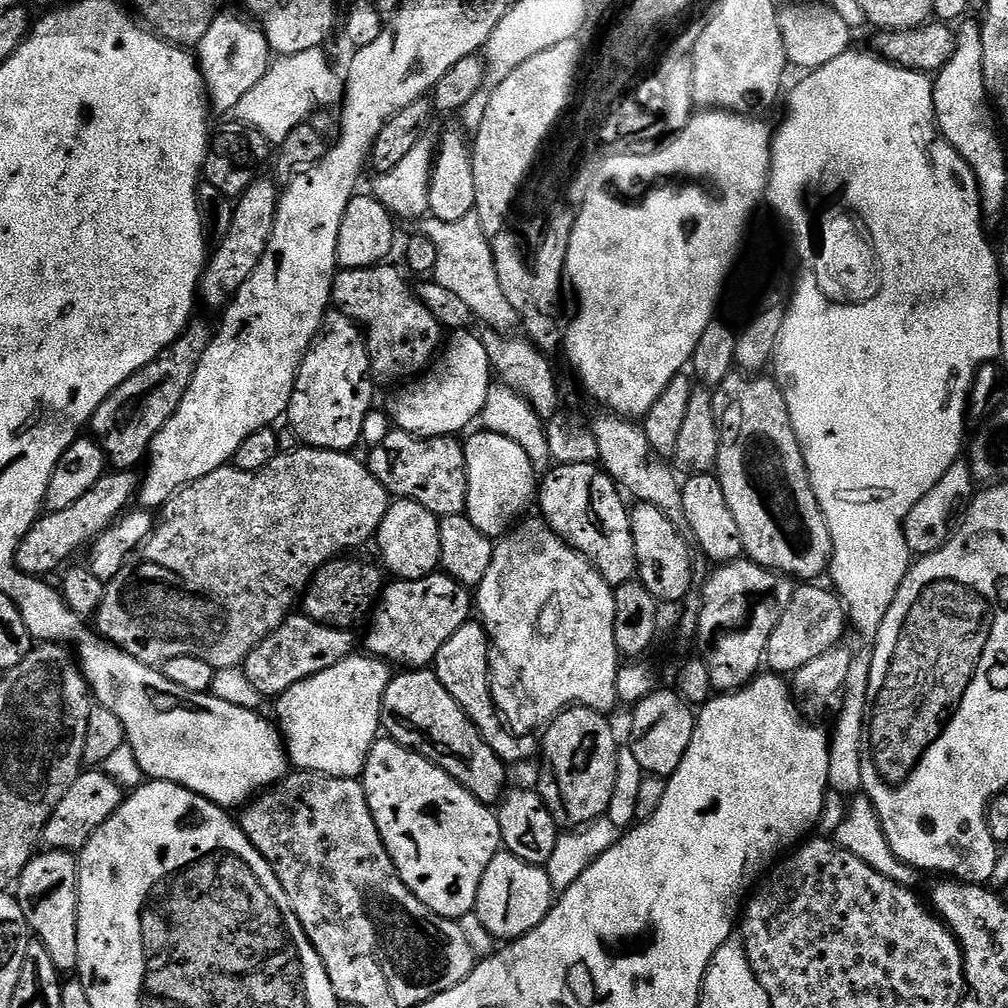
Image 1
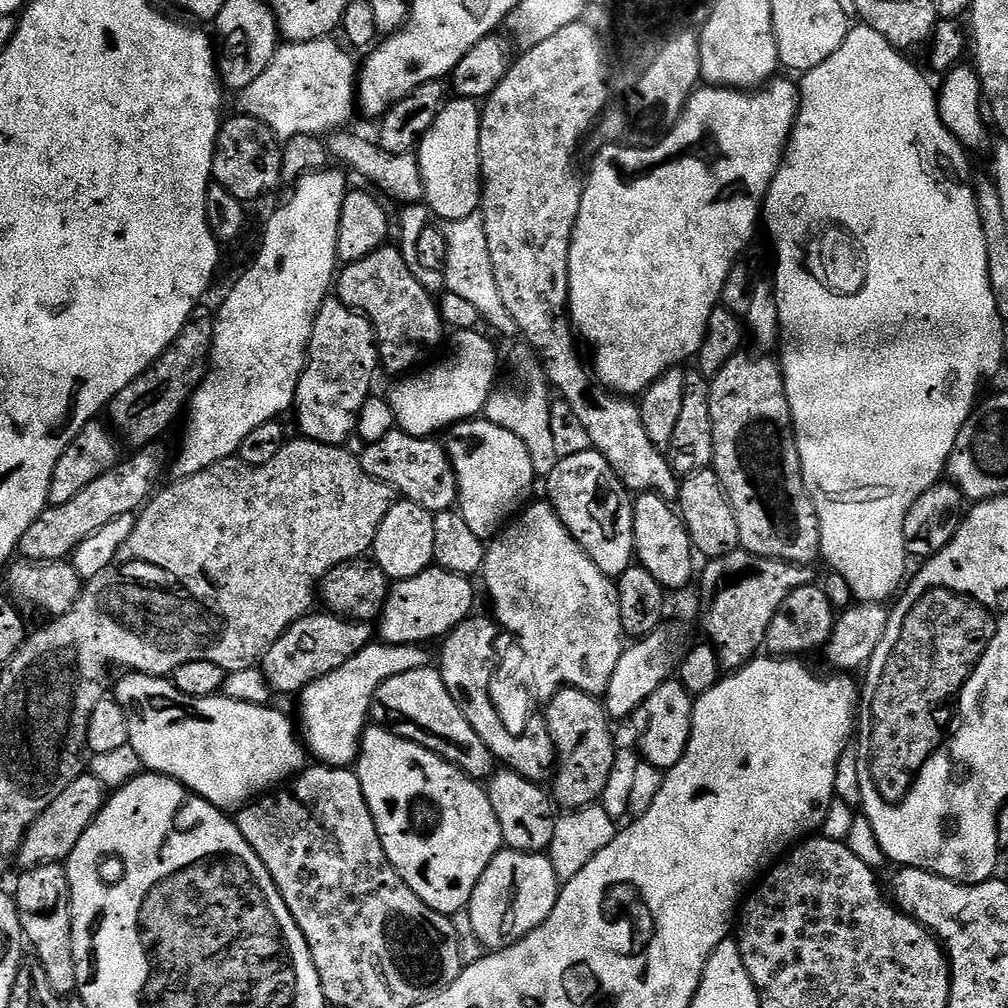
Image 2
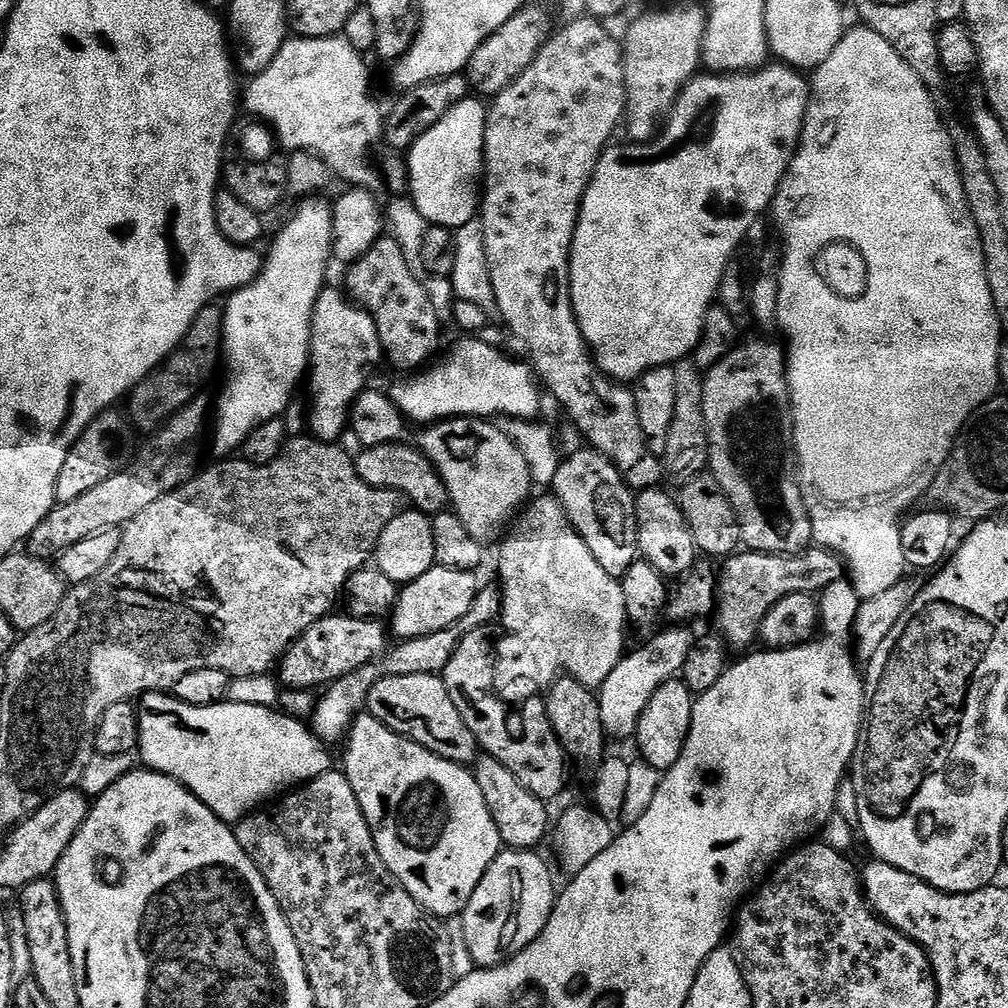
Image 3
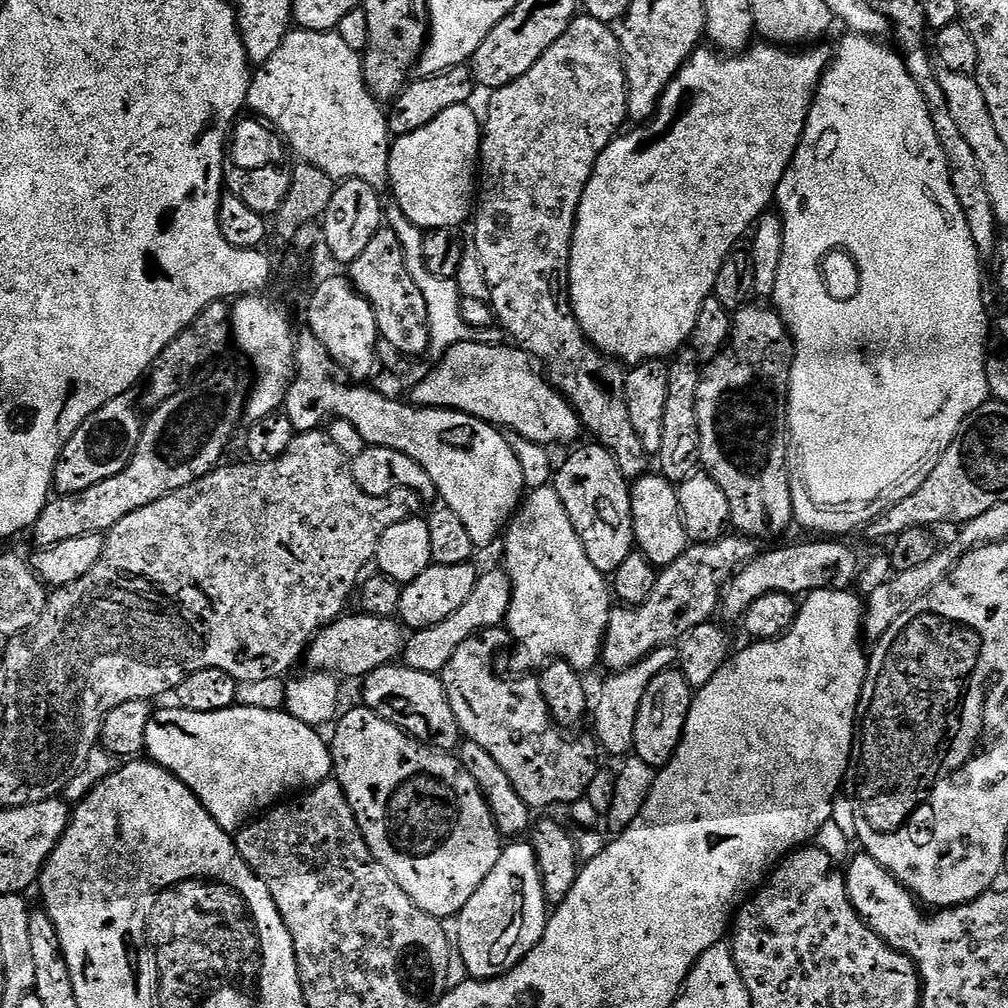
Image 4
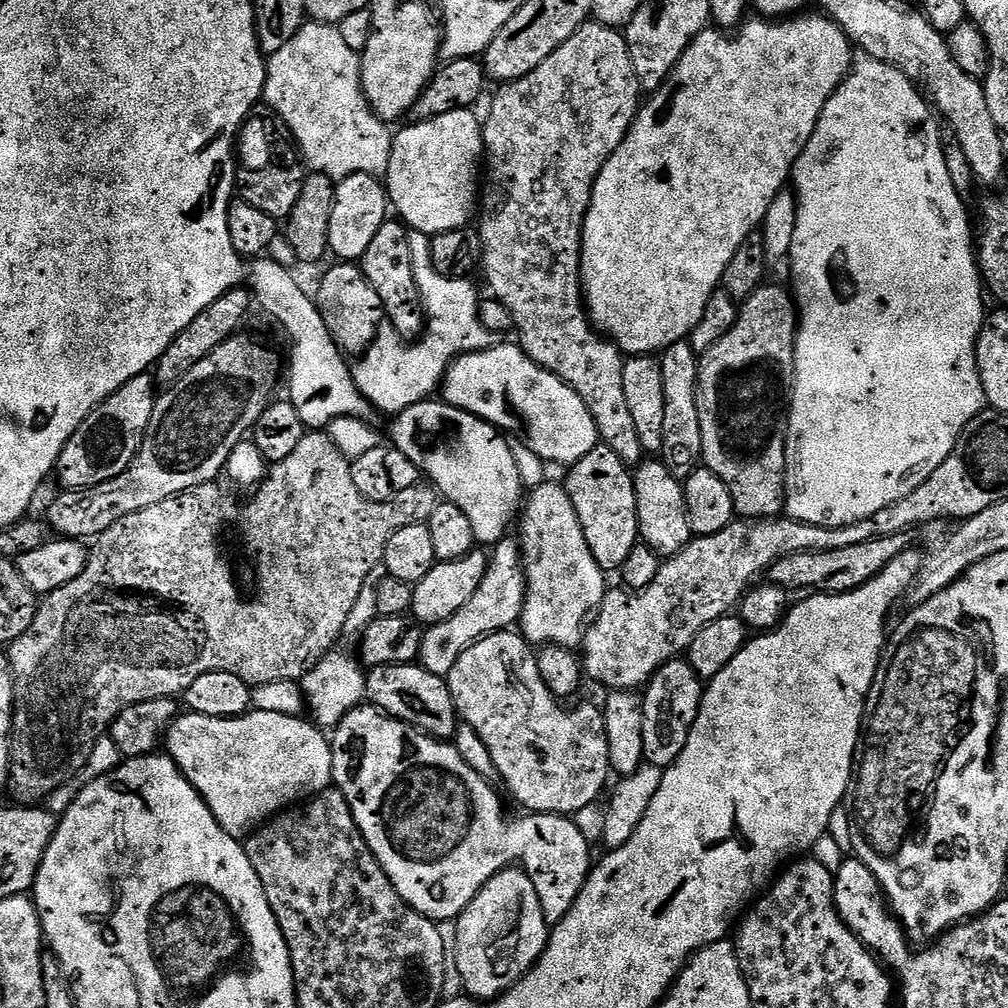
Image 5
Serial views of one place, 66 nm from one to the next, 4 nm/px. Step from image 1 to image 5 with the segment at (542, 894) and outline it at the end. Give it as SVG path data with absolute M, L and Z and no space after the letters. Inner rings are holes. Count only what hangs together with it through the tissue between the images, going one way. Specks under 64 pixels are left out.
M513 866L499 872L460 913L455 921L457 926L457 952L454 965L462 976L463 991L473 1000L487 1002L509 992L524 975L536 964L536 959L544 953L548 944L550 925L544 920L542 902L538 898L538 890L534 890L534 882L528 873Z

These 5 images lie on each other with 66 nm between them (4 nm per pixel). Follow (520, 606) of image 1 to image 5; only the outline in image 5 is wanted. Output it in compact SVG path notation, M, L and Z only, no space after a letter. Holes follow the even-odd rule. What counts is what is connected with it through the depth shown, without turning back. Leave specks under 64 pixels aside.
M545 482L527 493L519 517L518 543L524 566L524 609L518 621L519 631L533 646L561 644L579 649L594 613L604 600L606 574L594 562L586 546L578 514L563 483Z

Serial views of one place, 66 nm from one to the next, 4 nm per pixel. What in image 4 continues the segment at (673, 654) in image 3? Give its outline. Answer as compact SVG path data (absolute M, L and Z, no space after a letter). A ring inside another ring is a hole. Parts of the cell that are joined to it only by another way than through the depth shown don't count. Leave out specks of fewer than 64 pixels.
M665 646L654 650L635 668L627 672L618 672L609 675L604 689L600 692L600 701L595 701L594 716L596 712L596 732L598 744L612 756L624 758L636 747L636 724L640 720L640 707L646 703L648 687L660 672L669 671L677 663L678 652L675 647ZM674 663L674 664L672 664ZM600 735L600 736L599 736ZM628 752L628 753L627 753Z

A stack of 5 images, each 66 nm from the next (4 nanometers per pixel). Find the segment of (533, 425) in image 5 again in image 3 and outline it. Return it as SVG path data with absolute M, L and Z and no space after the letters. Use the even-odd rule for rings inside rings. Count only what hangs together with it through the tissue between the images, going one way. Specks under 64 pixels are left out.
M464 338L461 344L453 346L452 353L441 364L433 363L427 370L417 371L405 379L408 381L394 393L396 407L404 415L405 421L412 423L413 420L419 426L427 426L453 418L496 418L492 416L500 415L528 420L539 414L542 388L531 367L503 356L494 345L478 339L482 338Z

